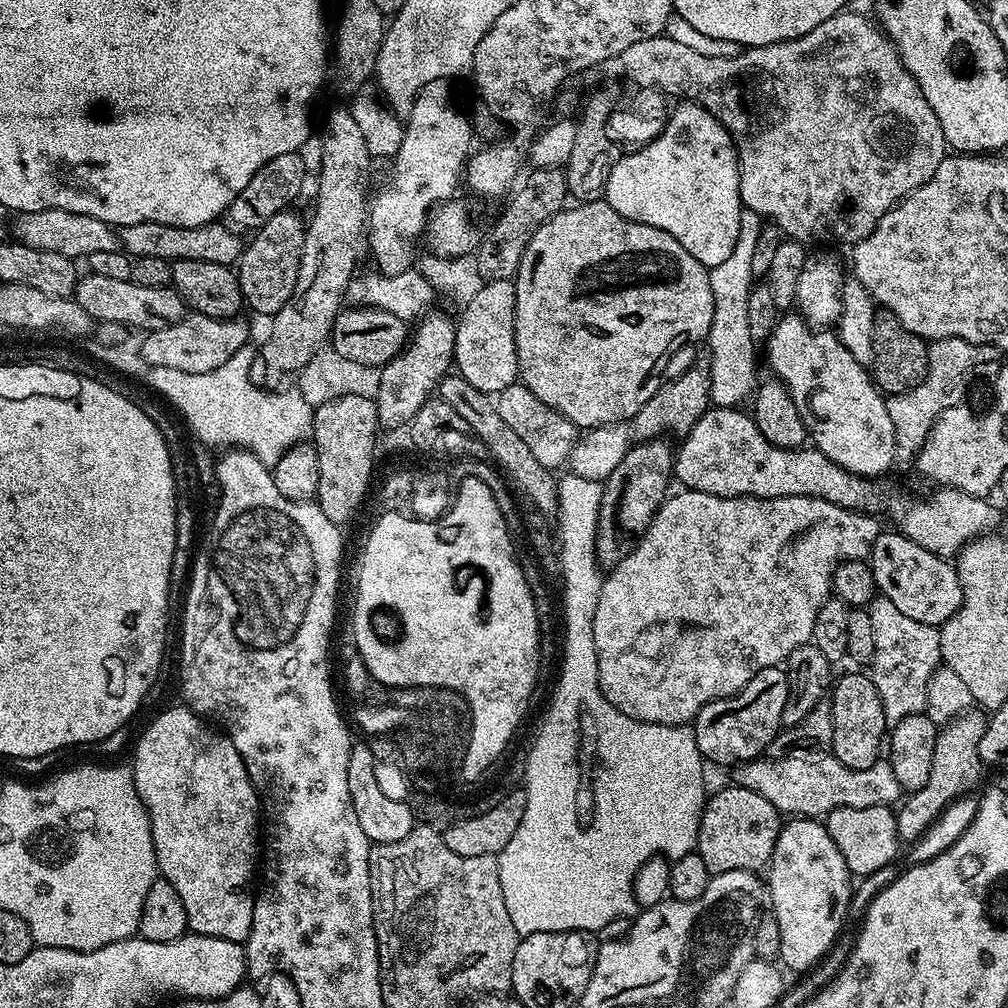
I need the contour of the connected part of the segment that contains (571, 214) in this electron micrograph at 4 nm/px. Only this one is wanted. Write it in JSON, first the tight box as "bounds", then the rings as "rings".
{"bounds":[514,199,714,429],"rings":[[[607,199],[585,200],[554,213],[530,238],[526,250],[522,254],[522,262],[518,266],[514,277],[516,285],[516,301],[514,302],[514,346],[518,370],[519,383],[525,384],[534,394],[534,398],[550,406],[558,414],[562,414],[577,429],[601,428],[607,424],[622,424],[631,421],[632,417],[642,410],[642,406],[656,392],[657,381],[652,381],[668,364],[668,359],[679,348],[687,344],[696,344],[705,339],[710,330],[713,318],[714,302],[710,294],[709,269],[703,268],[682,245],[666,230],[658,230],[654,226],[646,226],[642,222],[634,222],[618,214],[608,204]]]}

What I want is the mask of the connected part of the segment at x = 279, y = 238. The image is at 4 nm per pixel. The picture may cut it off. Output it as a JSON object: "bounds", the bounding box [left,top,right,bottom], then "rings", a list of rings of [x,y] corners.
{"bounds":[238,210,306,317],"rings":[[[285,210],[274,214],[274,218],[270,218],[270,222],[263,224],[261,228],[255,229],[251,233],[252,241],[249,239],[244,248],[243,255],[238,261],[238,275],[240,280],[240,290],[243,296],[243,303],[260,316],[275,317],[278,310],[282,310],[282,306],[286,306],[286,302],[290,302],[290,298],[296,293],[296,289],[302,280],[302,261],[305,259],[304,250],[304,233],[306,231],[305,221],[299,220],[292,213],[292,210]]]}

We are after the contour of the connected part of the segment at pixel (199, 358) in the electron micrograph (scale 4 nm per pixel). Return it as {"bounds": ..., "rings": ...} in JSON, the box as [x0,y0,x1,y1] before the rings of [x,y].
{"bounds":[138,314,248,374],"rings":[[[189,314],[185,320],[179,318],[165,323],[163,328],[153,328],[138,347],[138,355],[148,368],[166,366],[170,370],[182,370],[186,374],[206,374],[218,370],[222,362],[234,358],[238,349],[248,341],[248,324],[243,318],[220,319],[218,317]]]}

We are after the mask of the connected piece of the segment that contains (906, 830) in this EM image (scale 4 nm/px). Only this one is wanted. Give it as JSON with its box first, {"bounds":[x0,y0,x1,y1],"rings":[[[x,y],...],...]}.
{"bounds":[895,710,986,841],"rings":[[[969,710],[960,716],[955,716],[951,722],[937,731],[934,758],[930,761],[930,774],[926,778],[926,786],[922,786],[917,792],[905,795],[902,803],[895,809],[896,832],[900,835],[901,841],[918,841],[939,818],[945,807],[956,797],[973,791],[972,787],[979,782],[980,768],[982,769],[978,742],[982,740],[985,723],[986,716],[983,711]]]}

